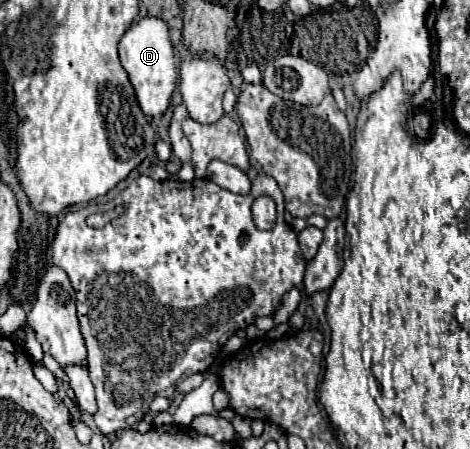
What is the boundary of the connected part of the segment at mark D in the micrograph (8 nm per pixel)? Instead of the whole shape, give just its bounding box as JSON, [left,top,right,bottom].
[119,16,177,116]

